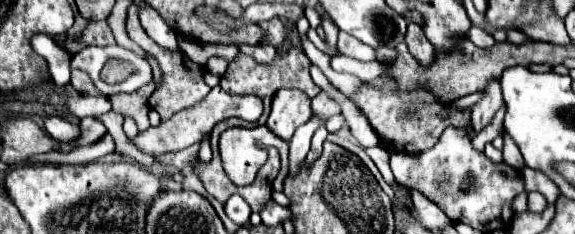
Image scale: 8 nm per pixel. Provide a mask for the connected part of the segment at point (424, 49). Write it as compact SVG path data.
M408 23L408 33L406 33L406 45L410 49L410 53L414 55L414 59L424 65L430 67L434 61L434 47L432 43L426 39L424 31L420 25L416 23Z

